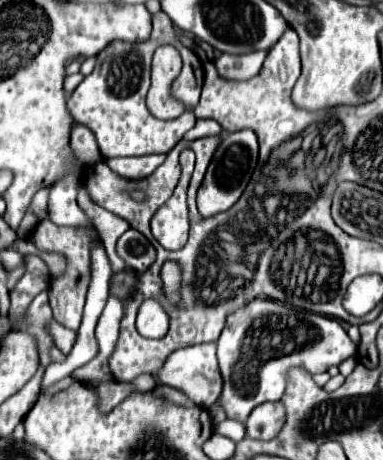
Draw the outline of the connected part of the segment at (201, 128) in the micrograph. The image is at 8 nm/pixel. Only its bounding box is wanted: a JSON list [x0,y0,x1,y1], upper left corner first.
[184,119,222,139]

